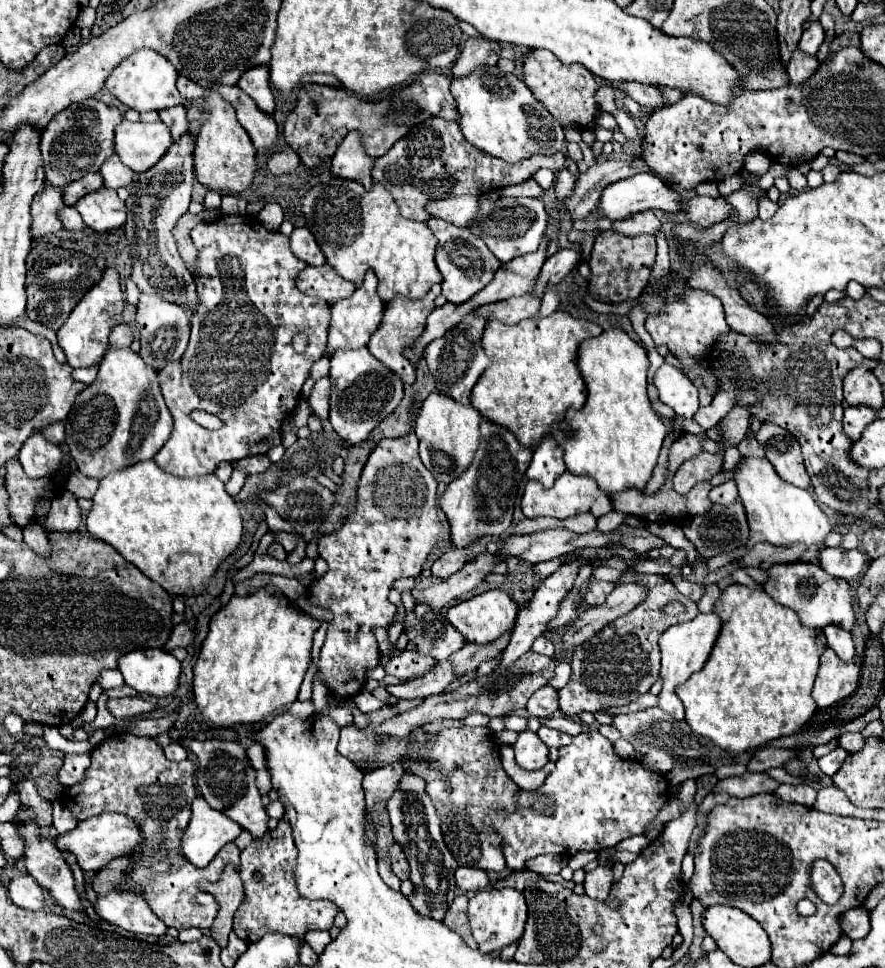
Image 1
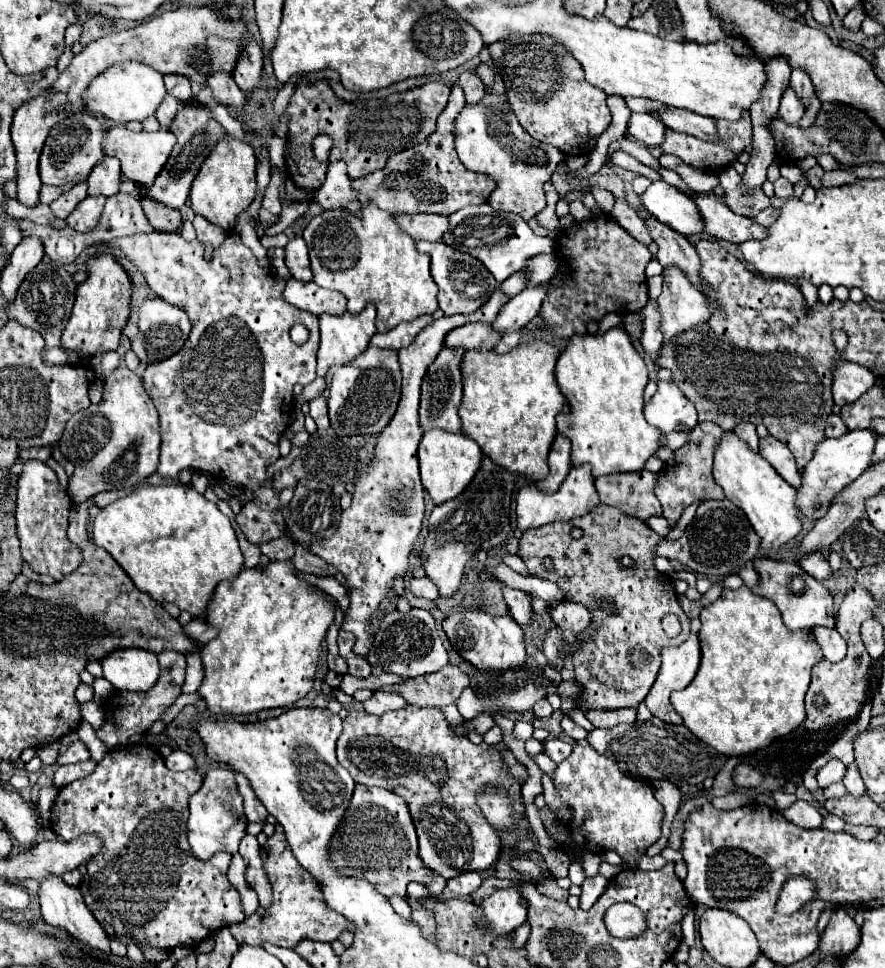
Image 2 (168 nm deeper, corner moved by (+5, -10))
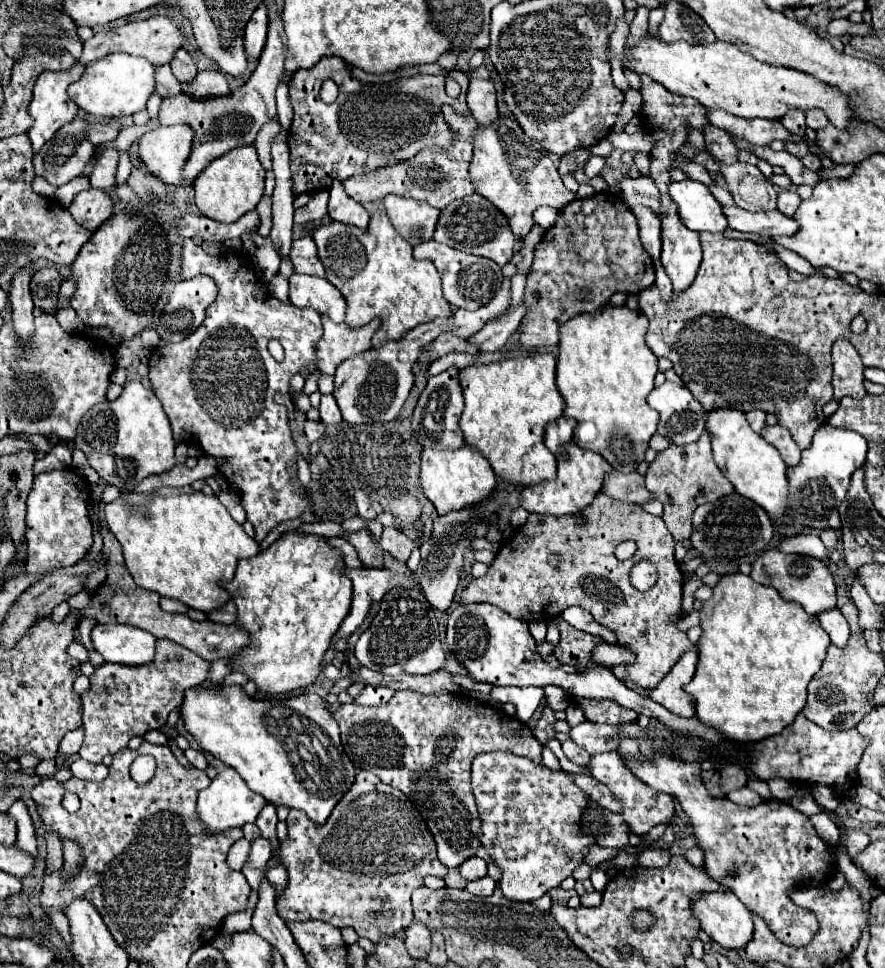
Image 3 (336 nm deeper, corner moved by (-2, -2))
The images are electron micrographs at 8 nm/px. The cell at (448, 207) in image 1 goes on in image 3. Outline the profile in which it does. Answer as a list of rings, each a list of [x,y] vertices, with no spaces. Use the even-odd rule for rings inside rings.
[[[399,195],[383,197],[383,207],[391,225],[407,243],[419,245],[433,237],[439,219],[439,211],[435,207],[415,199],[403,199]]]

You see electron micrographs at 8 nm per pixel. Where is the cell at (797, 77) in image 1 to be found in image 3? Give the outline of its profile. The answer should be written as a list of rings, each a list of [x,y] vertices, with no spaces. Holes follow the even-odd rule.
[[[791,109],[783,119],[781,119],[783,127],[793,133],[793,135],[799,135],[799,137],[805,137],[805,113],[799,111],[799,109]]]

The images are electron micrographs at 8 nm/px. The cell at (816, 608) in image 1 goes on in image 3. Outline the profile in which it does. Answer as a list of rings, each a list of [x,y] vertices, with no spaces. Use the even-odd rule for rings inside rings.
[[[771,549],[765,551],[765,555],[757,557],[757,561],[753,563],[751,577],[761,585],[775,587],[779,595],[787,601],[799,601],[803,609],[811,615],[835,607],[835,581],[821,559],[807,555],[781,555],[777,549]]]

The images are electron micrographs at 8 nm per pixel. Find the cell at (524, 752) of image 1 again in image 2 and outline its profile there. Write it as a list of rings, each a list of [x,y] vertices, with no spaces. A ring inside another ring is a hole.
[[[538,753],[538,755],[530,755],[530,759],[544,771],[544,773],[548,773],[548,775],[552,775],[552,771],[554,771],[554,767],[556,767],[556,763],[548,757],[548,755],[544,755],[544,753]]]

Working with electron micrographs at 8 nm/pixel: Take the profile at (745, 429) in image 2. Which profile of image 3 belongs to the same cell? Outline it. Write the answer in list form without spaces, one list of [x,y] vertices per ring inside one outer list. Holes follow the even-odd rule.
[[[755,409],[755,411],[749,411],[749,413],[747,413],[747,421],[749,421],[751,429],[753,429],[753,431],[757,431],[757,433],[765,427],[765,417],[767,417],[767,413],[763,413],[763,411],[759,411],[759,409]]]

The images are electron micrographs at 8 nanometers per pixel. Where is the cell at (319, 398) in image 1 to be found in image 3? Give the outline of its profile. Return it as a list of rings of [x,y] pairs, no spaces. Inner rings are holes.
[[[323,395],[323,397],[321,397],[319,413],[321,413],[321,421],[323,421],[325,425],[341,423],[341,411],[339,411],[339,407],[337,407],[333,395]]]

